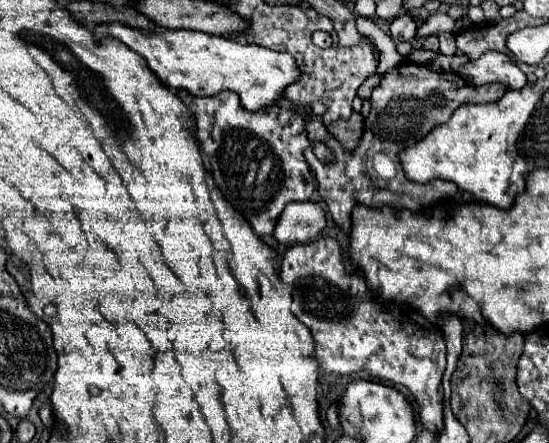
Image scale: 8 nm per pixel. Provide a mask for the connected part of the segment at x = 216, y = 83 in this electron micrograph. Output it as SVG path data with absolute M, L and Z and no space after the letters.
M101 23L93 29L93 37L97 41L105 37L113 37L135 53L143 55L151 67L151 71L167 85L175 89L187 89L191 95L215 95L219 91L231 89L239 93L241 103L249 111L257 111L261 107L273 105L283 89L299 79L299 67L289 53L271 51L261 45L247 45L241 41L233 41L219 35L209 35L201 31L141 31L127 27L123 23Z

